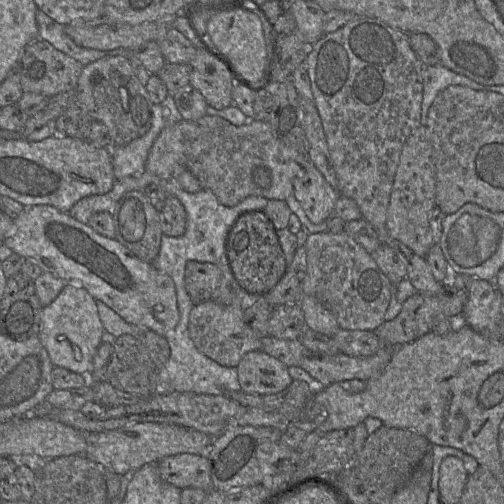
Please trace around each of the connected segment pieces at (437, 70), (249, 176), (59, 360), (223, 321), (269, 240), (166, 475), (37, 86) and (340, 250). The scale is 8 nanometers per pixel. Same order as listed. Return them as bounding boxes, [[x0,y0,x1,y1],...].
[[421,64,488,126],[145,115,309,207],[38,284,105,376],[188,300,262,367],[225,212,287,294],[156,453,213,490],[12,38,83,98],[301,231,393,331]]

